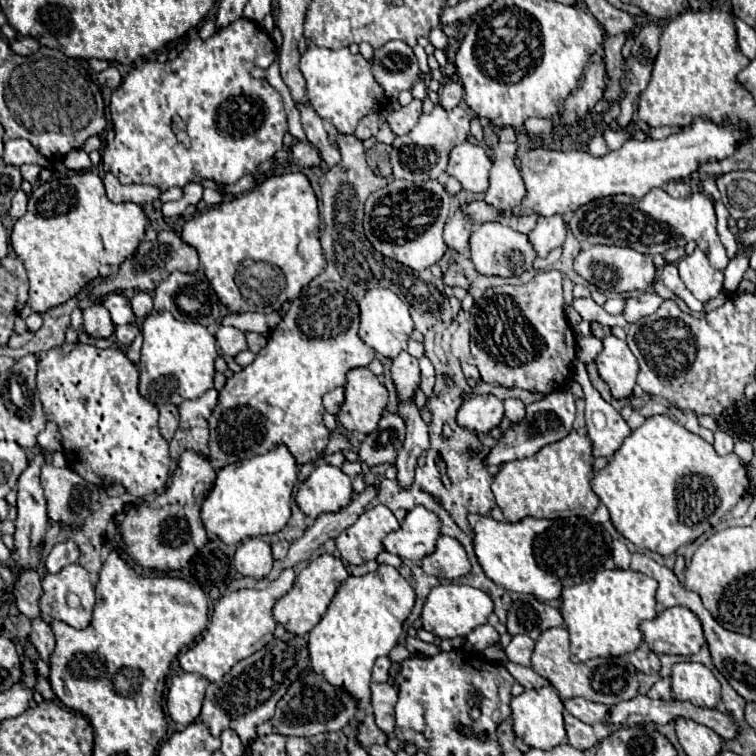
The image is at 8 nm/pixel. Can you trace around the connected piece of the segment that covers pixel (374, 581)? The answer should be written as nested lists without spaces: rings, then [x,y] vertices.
[[[378,566],[378,570],[364,576],[350,576],[336,592],[322,620],[310,630],[308,650],[312,668],[334,686],[344,686],[358,702],[360,710],[370,704],[370,674],[378,656],[388,656],[396,646],[402,624],[414,606],[414,588],[392,566]]]

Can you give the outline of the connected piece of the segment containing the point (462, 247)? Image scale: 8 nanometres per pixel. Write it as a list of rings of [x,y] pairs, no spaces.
[[[456,210],[444,226],[444,242],[450,250],[464,254],[468,250],[468,238],[472,234],[472,222],[464,222],[460,218],[460,210]]]

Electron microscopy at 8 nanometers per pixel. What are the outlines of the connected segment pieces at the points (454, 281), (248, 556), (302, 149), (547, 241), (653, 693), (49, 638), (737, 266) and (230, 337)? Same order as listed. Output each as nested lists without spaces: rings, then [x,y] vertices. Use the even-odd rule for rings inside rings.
[[[450,270],[450,272],[444,272],[442,282],[444,282],[446,286],[452,286],[452,288],[454,288],[454,286],[460,286],[460,288],[464,288],[464,290],[466,290],[466,288],[470,288],[470,282],[468,282],[462,274],[452,272],[452,270]]]
[[[260,538],[244,540],[234,554],[234,566],[242,576],[264,578],[272,570],[272,562],[270,544]]]
[[[294,142],[292,158],[298,162],[298,166],[320,166],[322,164],[318,150],[310,142]]]
[[[550,216],[550,218],[538,218],[538,226],[528,234],[530,242],[534,244],[540,258],[546,258],[552,248],[562,246],[566,238],[566,224],[562,216]]]
[[[660,678],[650,690],[650,698],[660,698],[660,700],[670,700],[672,698],[672,688],[670,688],[670,678]]]
[[[34,618],[32,620],[32,632],[30,632],[30,642],[40,650],[40,656],[48,662],[52,650],[54,650],[54,634],[52,634],[52,626],[42,620],[42,618]]]
[[[738,254],[730,260],[730,264],[724,270],[724,276],[726,276],[724,288],[726,288],[726,292],[736,292],[736,288],[738,288],[746,270],[748,270],[748,258],[744,254]]]
[[[220,326],[218,334],[216,334],[216,342],[228,356],[234,356],[234,354],[246,350],[244,332],[240,332],[240,330],[232,328],[232,326]]]

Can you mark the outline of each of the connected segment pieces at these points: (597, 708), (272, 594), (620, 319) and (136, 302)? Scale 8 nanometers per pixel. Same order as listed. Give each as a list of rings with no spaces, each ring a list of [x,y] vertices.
[[[580,696],[576,698],[564,698],[562,700],[566,712],[570,712],[572,716],[576,716],[578,720],[586,722],[586,724],[606,724],[608,718],[608,706],[604,704],[596,704],[590,700],[584,700]]]
[[[288,568],[284,570],[268,588],[264,590],[236,590],[236,592],[228,592],[224,594],[216,606],[214,612],[210,616],[208,628],[204,632],[204,636],[190,646],[184,654],[180,654],[180,668],[184,672],[198,672],[204,678],[208,678],[210,682],[220,680],[226,672],[230,672],[230,668],[252,656],[254,652],[258,652],[260,648],[264,648],[274,636],[274,628],[276,622],[272,618],[272,606],[278,598],[282,598],[294,584],[296,580],[296,570]]]
[[[574,298],[572,300],[572,308],[588,322],[598,322],[598,324],[604,324],[604,326],[620,326],[620,328],[626,328],[628,322],[624,322],[624,316],[610,316],[604,312],[602,306],[598,306],[592,298]]]
[[[136,292],[130,302],[132,302],[134,314],[136,314],[140,320],[152,312],[152,296],[150,296],[148,292]]]

